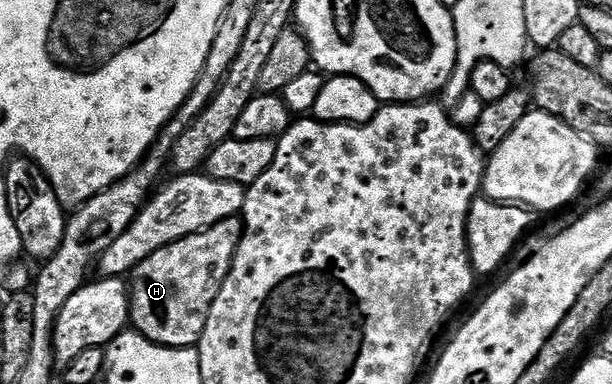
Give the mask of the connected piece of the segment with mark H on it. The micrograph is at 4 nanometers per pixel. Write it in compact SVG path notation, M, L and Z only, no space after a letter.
M233 217L221 220L221 224L213 224L213 228L205 228L193 236L185 236L185 240L157 248L157 252L141 260L129 275L130 325L158 346L173 346L177 350L198 347L205 332L205 320L209 320L209 308L213 308L213 300L217 300L217 292L221 292L221 284L225 284L225 276L229 276L233 256L242 239L243 223L238 217Z

